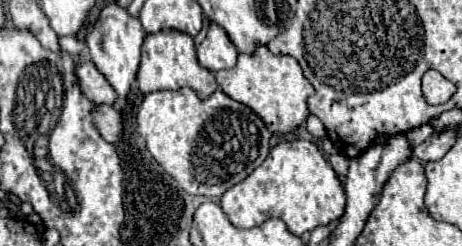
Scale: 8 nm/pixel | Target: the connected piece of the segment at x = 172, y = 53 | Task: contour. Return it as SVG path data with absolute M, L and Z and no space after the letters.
M162 29L158 33L146 35L144 45L142 45L142 61L140 61L136 81L144 95L152 93L152 91L162 91L162 89L190 87L200 97L208 97L212 91L218 89L218 83L216 83L212 71L200 67L200 63L196 59L192 37L182 31L176 31L176 29Z

